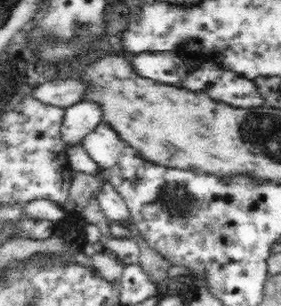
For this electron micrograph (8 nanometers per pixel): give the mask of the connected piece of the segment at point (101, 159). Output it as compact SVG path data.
M101 122L83 137L79 145L96 168L105 174L119 160L122 148L127 144L111 127Z

